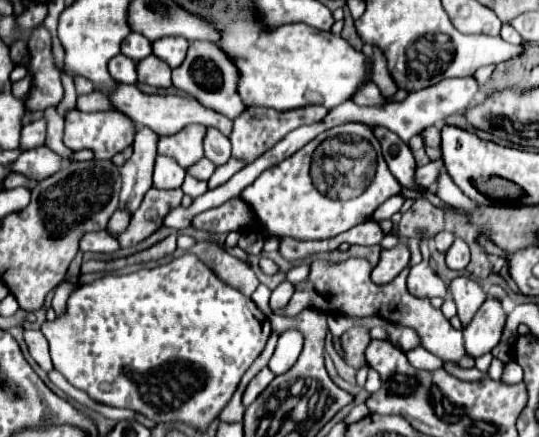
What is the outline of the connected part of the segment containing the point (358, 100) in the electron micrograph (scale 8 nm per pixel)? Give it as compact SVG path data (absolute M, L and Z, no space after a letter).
M366 81L354 95L352 95L352 101L356 105L382 105L386 99L380 95L378 87L372 83L372 81Z

